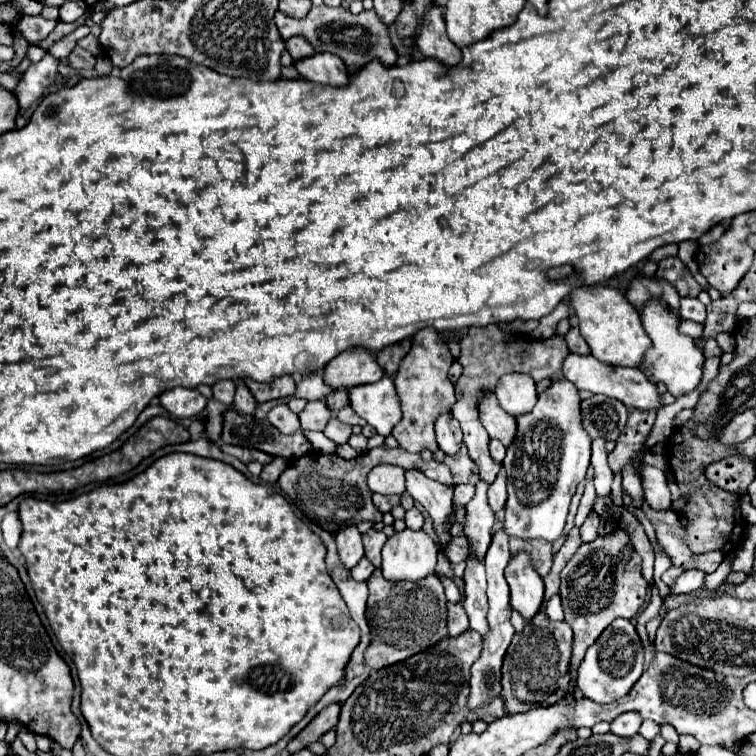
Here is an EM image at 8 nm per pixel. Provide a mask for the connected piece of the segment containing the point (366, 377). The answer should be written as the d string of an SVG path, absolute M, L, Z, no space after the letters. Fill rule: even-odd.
M351 348L351 352L341 352L323 370L323 380L329 388L353 388L361 384L371 384L383 378L383 368L375 362L373 354L363 352L363 348Z

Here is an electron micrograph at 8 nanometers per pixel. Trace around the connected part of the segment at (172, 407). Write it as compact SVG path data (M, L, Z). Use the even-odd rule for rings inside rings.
M173 388L159 396L161 406L175 418L191 418L205 410L207 398L191 388Z

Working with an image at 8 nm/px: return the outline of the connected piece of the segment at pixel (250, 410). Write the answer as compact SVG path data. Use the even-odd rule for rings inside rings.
M239 382L239 384L237 384L237 394L235 394L233 408L235 408L239 414L243 414L243 416L255 416L255 406L257 406L257 402L255 402L255 398L251 396L249 388L247 388L243 382Z

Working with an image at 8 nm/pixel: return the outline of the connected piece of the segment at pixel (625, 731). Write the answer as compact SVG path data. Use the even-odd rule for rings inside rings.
M625 712L623 716L617 716L611 722L611 732L617 736L623 736L623 738L631 738L639 732L641 722L643 722L643 718L637 712Z

